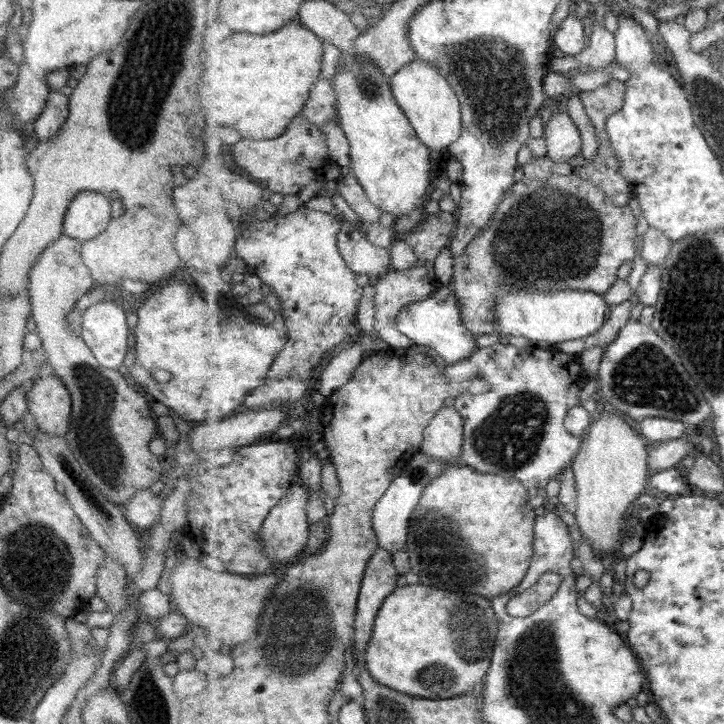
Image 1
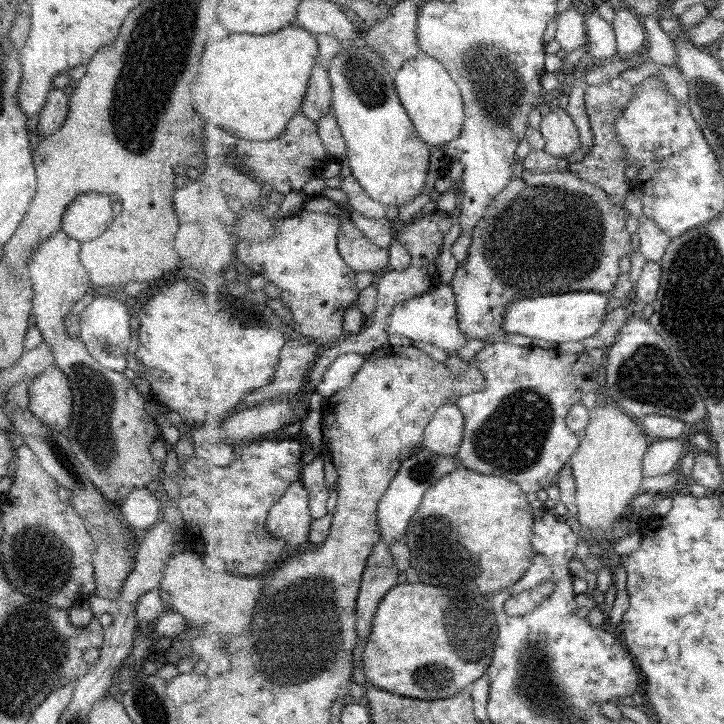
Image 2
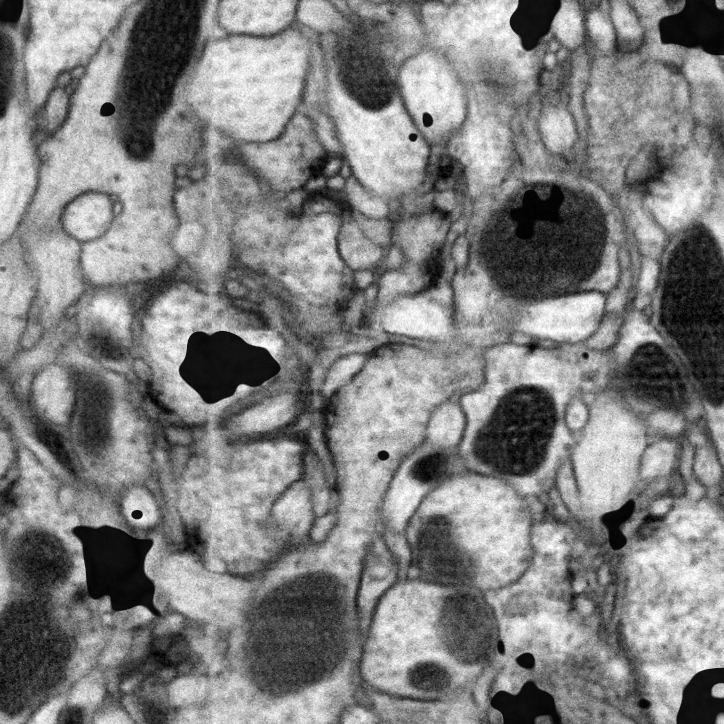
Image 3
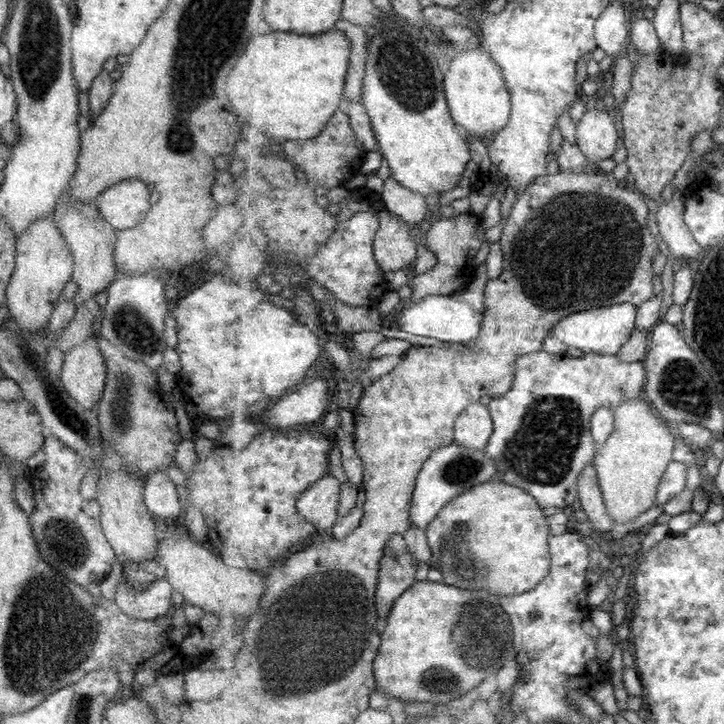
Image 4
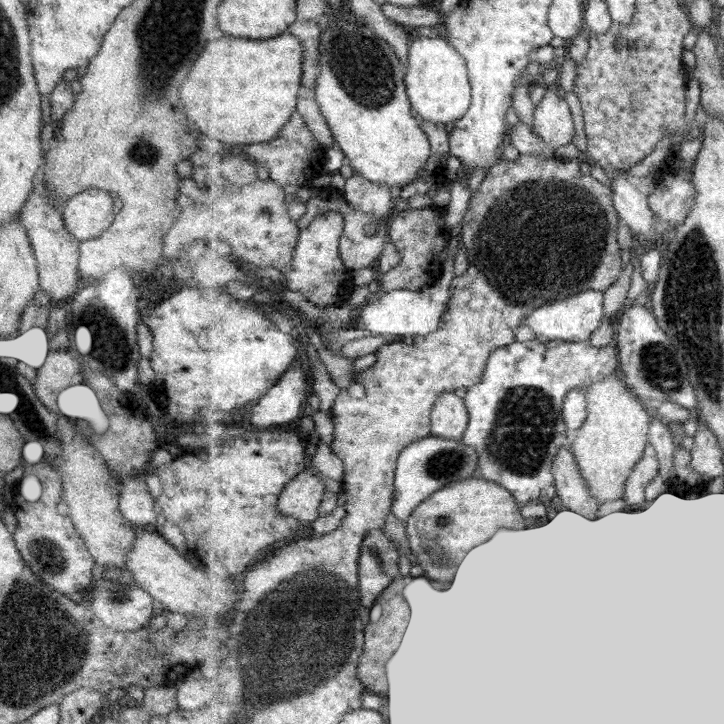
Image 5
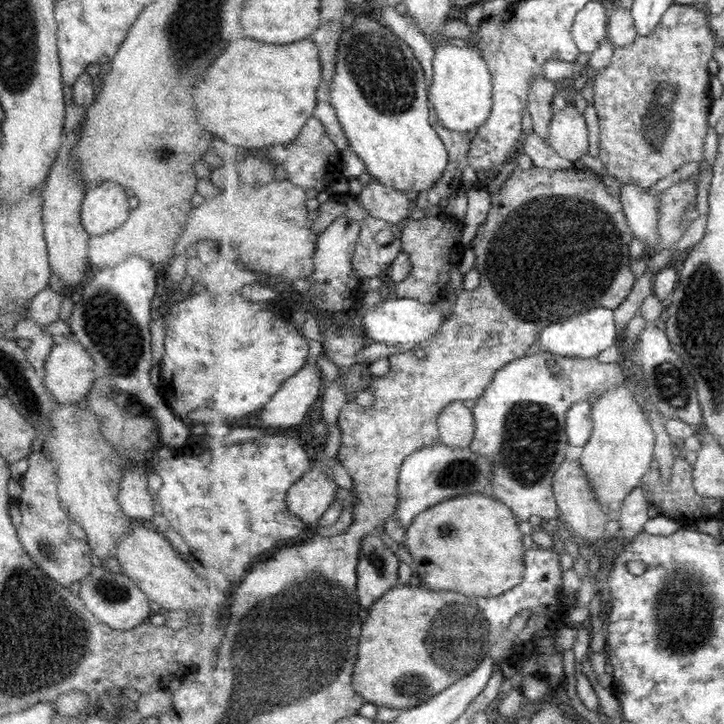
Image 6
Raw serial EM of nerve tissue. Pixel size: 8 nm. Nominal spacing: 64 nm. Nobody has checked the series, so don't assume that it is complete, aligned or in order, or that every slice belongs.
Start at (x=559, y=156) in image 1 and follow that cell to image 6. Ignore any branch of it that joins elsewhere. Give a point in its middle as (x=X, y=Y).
(x=570, y=138)

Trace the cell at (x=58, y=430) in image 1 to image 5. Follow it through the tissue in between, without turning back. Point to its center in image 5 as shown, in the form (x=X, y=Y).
(x=59, y=380)

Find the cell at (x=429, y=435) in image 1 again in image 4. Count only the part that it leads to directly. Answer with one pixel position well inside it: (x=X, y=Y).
(x=474, y=428)

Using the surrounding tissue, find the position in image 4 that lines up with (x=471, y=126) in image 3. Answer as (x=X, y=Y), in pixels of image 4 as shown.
(x=511, y=133)

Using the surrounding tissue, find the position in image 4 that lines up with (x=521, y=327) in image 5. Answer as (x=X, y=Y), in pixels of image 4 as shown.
(x=551, y=336)

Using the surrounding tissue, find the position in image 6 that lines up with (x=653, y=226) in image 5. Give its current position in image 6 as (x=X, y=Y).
(x=667, y=247)

